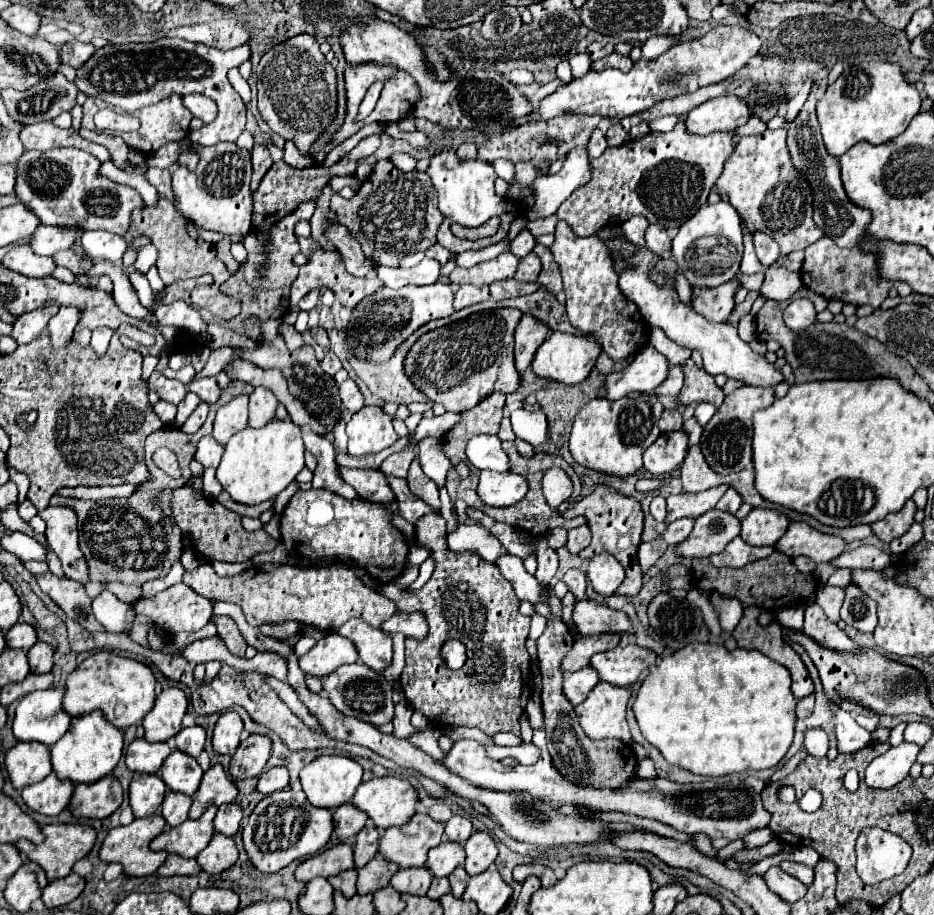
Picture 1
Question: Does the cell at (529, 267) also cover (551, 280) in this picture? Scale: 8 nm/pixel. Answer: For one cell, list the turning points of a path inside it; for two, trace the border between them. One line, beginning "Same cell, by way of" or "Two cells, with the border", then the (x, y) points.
Two cells, with the border (536, 282), (537, 277), (539, 276), (539, 273), (542, 269), (541, 260), (538, 257)

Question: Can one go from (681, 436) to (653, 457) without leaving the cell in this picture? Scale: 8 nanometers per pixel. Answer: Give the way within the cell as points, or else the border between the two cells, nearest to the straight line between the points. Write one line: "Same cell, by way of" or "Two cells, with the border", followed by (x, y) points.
Same cell, by way of (672, 462)

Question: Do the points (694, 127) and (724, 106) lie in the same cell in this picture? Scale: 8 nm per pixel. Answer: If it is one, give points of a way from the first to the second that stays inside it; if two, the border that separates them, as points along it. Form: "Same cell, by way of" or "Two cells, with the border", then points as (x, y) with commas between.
Same cell, by way of (707, 115)

